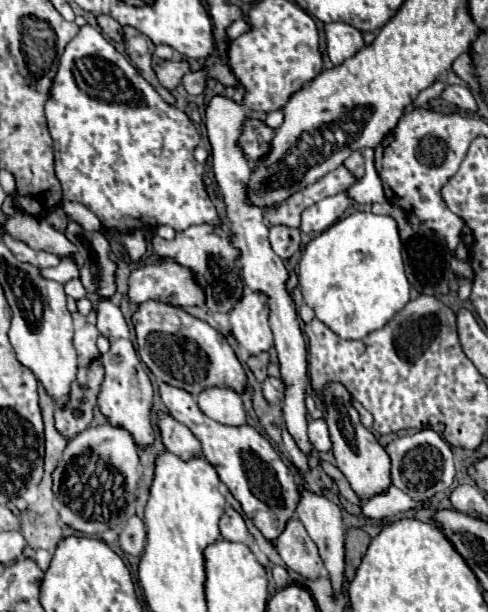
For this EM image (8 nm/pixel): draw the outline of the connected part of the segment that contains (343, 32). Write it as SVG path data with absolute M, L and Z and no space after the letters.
M343 22L327 24L325 34L327 34L327 52L333 64L341 64L341 60L355 56L365 46L361 30Z

